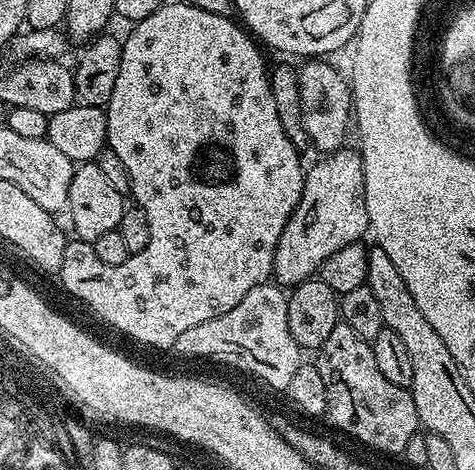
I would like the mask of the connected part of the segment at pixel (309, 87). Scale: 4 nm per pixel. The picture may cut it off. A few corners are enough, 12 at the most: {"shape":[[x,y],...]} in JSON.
{"shape":[[326,59],[298,69],[300,107],[319,154],[347,144],[350,82]]}

